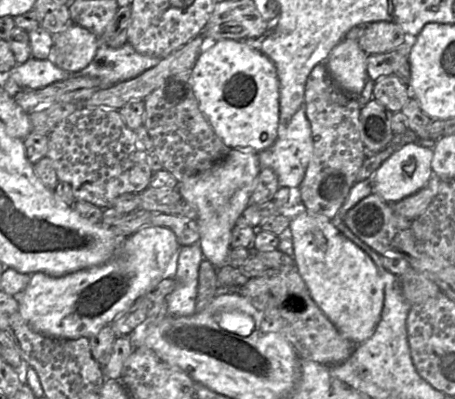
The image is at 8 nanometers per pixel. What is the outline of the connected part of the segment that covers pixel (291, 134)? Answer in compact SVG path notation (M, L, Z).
M305 95L304 103L292 116L287 125L279 124L278 137L269 148L258 153L260 169L272 169L278 178L280 187L298 188L306 168L313 155L313 140L310 122L306 116Z

